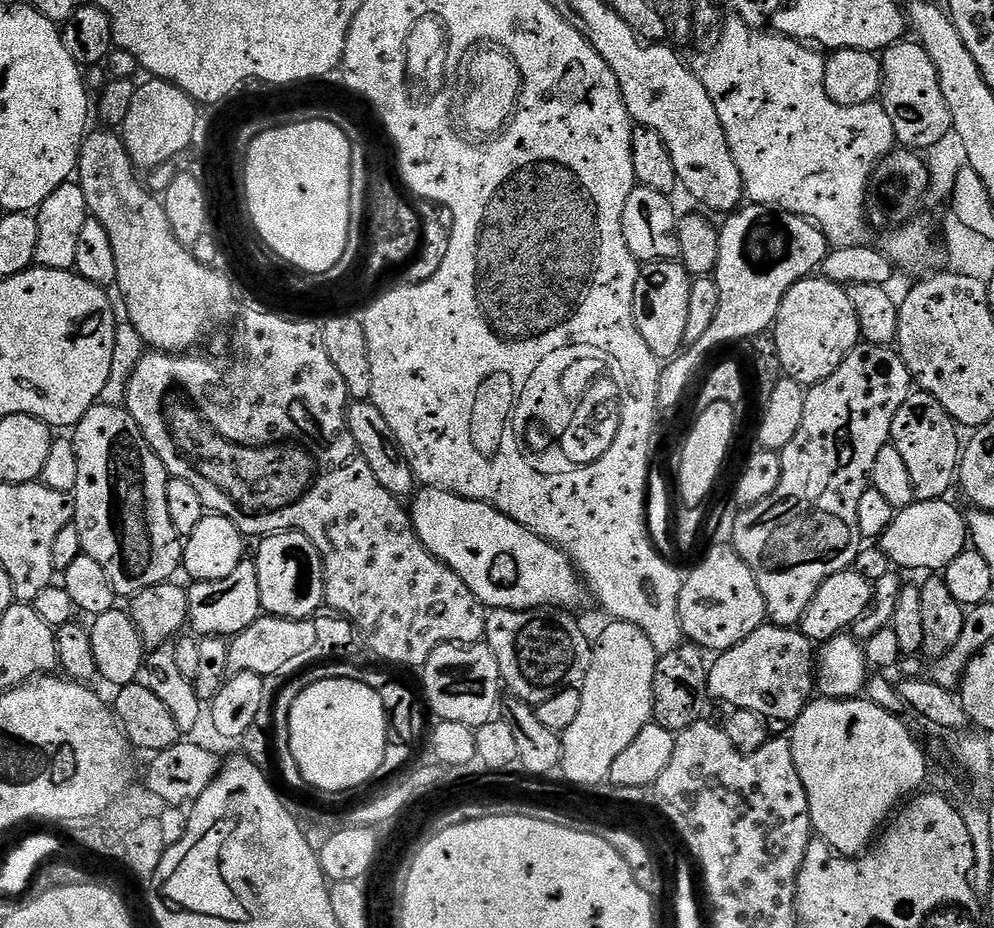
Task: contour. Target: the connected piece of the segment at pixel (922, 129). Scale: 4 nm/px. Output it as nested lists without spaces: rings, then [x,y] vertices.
[[[901,42],[882,53],[884,65],[884,87],[882,103],[890,122],[894,122],[894,134],[897,145],[908,150],[929,150],[952,130],[950,110],[946,98],[942,98],[942,86],[938,82],[938,70],[930,62],[923,44],[919,42]]]

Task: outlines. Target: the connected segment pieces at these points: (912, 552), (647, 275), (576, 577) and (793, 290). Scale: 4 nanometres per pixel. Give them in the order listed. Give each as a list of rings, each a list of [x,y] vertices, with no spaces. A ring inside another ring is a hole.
[[[947,499],[916,500],[909,508],[897,511],[878,541],[879,548],[888,556],[889,565],[897,569],[925,568],[928,574],[936,574],[948,568],[950,562],[958,558],[958,554],[965,552],[970,544],[965,513],[960,513],[954,505],[948,503]]]
[[[657,260],[641,267],[640,277],[634,286],[634,318],[642,338],[646,338],[646,346],[654,350],[661,362],[679,356],[685,347],[684,335],[692,282],[693,277],[680,262]]]
[[[421,487],[419,491],[411,497],[410,515],[412,525],[416,531],[417,538],[424,543],[426,550],[430,550],[430,554],[438,557],[446,566],[450,566],[450,570],[454,570],[454,574],[458,574],[458,578],[462,578],[462,582],[466,582],[466,586],[470,586],[470,590],[474,595],[484,603],[484,607],[491,610],[493,608],[509,608],[510,610],[526,610],[527,608],[558,608],[561,610],[576,610],[576,607],[583,602],[586,597],[586,585],[576,570],[576,565],[572,559],[557,548],[555,544],[549,540],[543,540],[538,534],[534,534],[530,530],[523,528],[518,522],[514,522],[510,518],[506,518],[506,514],[502,514],[494,506],[490,506],[486,502],[474,502],[462,498],[458,494],[450,494],[441,488]]]
[[[823,278],[800,280],[790,286],[786,298],[782,298],[782,306],[778,306],[774,339],[783,375],[811,386],[830,378],[830,374],[842,366],[850,350],[861,343],[858,314],[854,314],[854,306],[841,285]]]

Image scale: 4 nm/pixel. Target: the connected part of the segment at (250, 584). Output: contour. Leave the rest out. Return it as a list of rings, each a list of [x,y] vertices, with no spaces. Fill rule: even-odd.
[[[244,559],[238,570],[226,578],[201,580],[188,588],[188,624],[197,637],[234,638],[239,632],[245,632],[261,615],[258,574],[251,559]]]

